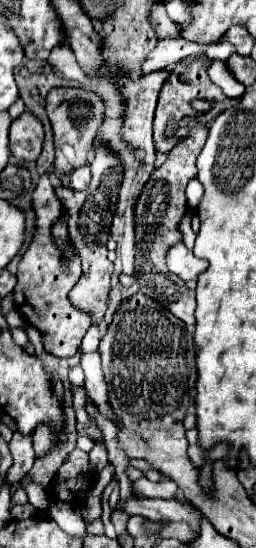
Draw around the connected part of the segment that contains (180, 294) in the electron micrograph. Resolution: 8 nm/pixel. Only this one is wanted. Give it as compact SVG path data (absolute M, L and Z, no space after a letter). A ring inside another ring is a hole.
M181 118L179 126L187 126L189 134L179 138L175 148L167 154L167 160L153 170L149 182L141 188L141 194L135 204L135 280L141 282L139 290L153 298L155 302L161 302L165 308L169 308L179 320L183 320L187 326L195 326L195 292L185 286L181 278L177 278L169 268L165 266L165 254L171 246L183 240L183 232L179 228L181 218L187 212L187 198L185 198L185 186L191 178L197 176L197 156L207 142L209 126L203 124L199 118Z

